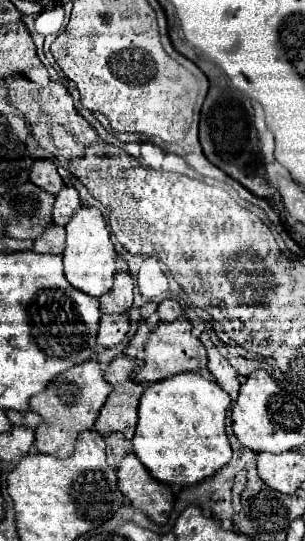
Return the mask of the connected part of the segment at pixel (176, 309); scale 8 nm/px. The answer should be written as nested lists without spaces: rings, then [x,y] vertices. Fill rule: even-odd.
[[[163,300],[163,302],[159,304],[159,308],[157,308],[157,314],[159,314],[159,318],[161,318],[163,322],[169,322],[169,320],[181,318],[181,316],[183,316],[183,308],[181,308],[181,304],[175,302],[175,300]]]

